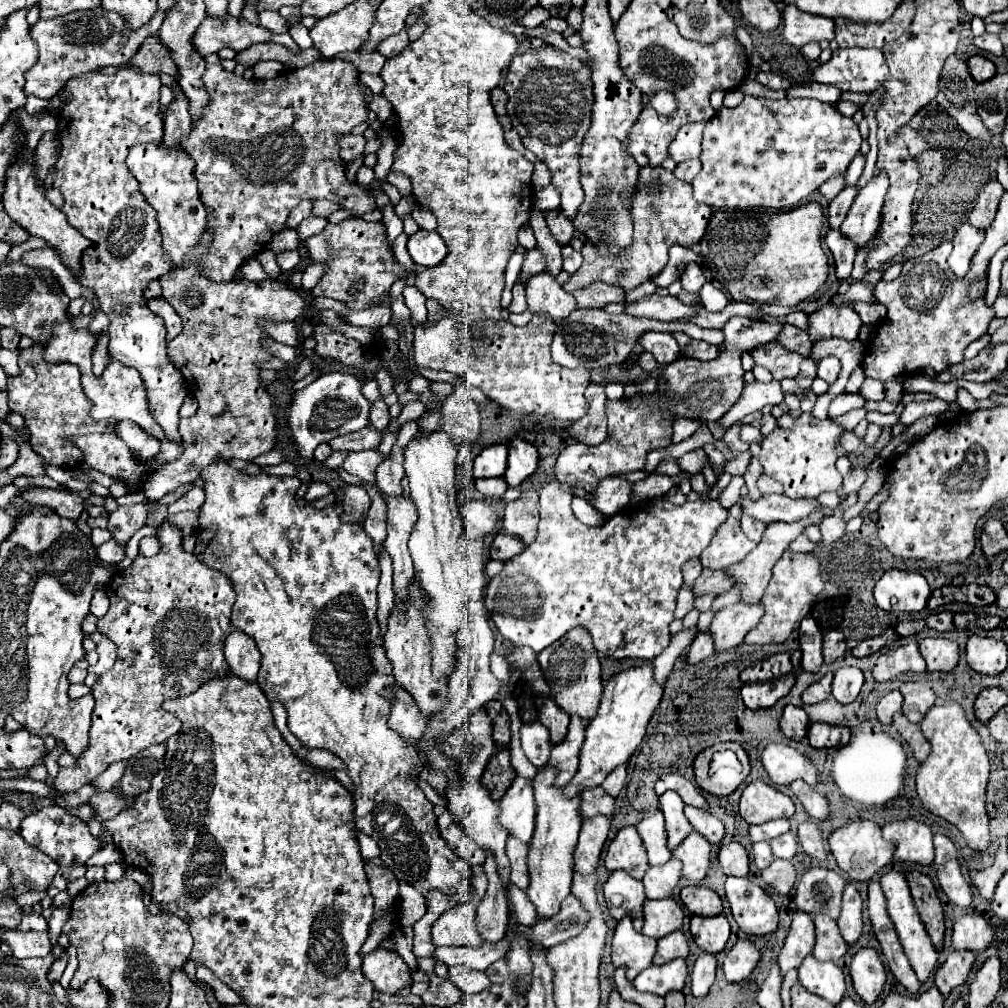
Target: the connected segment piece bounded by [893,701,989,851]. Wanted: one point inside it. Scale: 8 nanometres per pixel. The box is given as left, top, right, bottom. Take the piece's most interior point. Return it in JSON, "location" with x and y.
{"location":[951,782]}

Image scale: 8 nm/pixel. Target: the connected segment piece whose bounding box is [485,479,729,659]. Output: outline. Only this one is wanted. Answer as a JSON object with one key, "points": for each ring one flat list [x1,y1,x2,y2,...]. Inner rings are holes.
{"points":[[557,479,549,481,547,485,543,485,543,489,539,491,539,503,541,503,541,521,539,521,539,533,537,533,537,539,531,543,531,545,525,545,525,549,517,555,517,557,511,557,509,561,505,561,505,567,503,571,493,577,487,585,487,591,485,591,485,607,489,611,489,617,493,619,493,623,497,625,499,633,513,645,527,645,531,647,535,653,541,653,545,647,549,647,551,643,555,643,557,639,561,639,569,629,581,625,585,627,591,637,593,637,593,643,595,643,595,649,605,653,607,657,613,657,613,659,625,659,625,657,631,657,631,659,653,659,657,657,667,645,669,645,669,623,673,621,673,611,675,611,675,605,677,605,677,591,679,591,679,585,683,585,683,577,681,577,681,567,685,561,689,559,699,558,703,551,709,547,709,541,715,537,717,529,727,521,729,517,729,509,721,507,721,503,715,503,715,501,695,501,695,503,683,503,683,505,673,505,669,503,665,497,661,499,655,499,647,505,637,505,637,507,627,507,625,511,609,517,603,525,599,527,587,527,583,525,571,511,571,499,573,495,563,491,561,489,561,483]]}

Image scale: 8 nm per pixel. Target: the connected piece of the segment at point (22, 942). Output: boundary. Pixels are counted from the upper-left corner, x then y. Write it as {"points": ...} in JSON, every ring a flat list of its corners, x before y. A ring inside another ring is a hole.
{"points":[[15,929,7,931,3,941,13,949,13,957,47,957,51,953,51,941,47,933,23,933]]}

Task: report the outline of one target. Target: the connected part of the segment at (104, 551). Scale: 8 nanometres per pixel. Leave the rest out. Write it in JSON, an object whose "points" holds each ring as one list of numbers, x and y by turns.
{"points":[[109,539,107,543,103,543,99,547,99,559,107,561,107,563,119,563,123,559,123,549,119,547,119,543,115,539]]}

